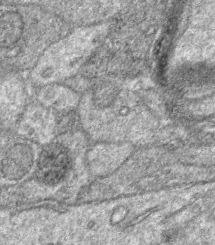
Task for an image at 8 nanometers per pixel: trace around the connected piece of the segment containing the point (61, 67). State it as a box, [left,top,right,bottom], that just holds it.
[26,21,114,88]

